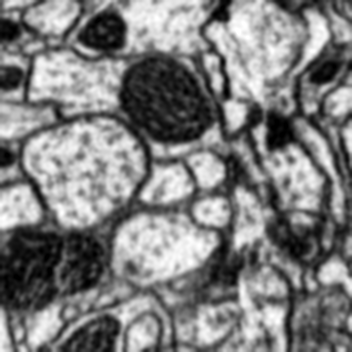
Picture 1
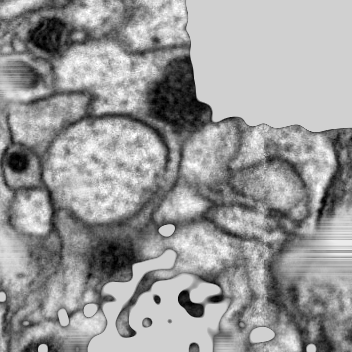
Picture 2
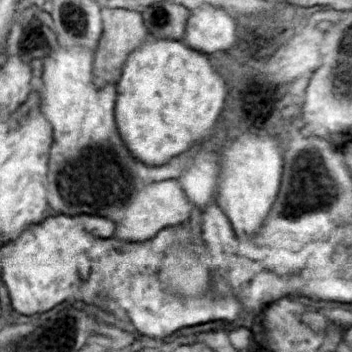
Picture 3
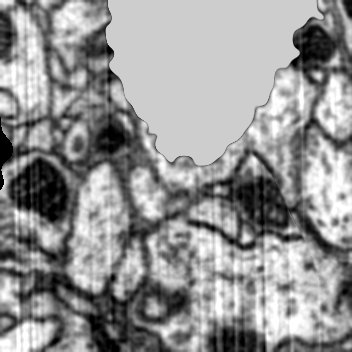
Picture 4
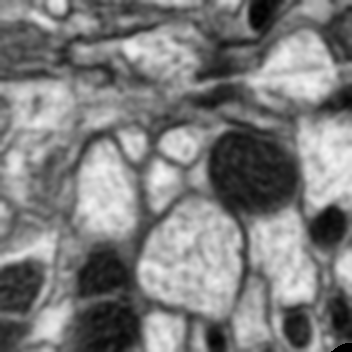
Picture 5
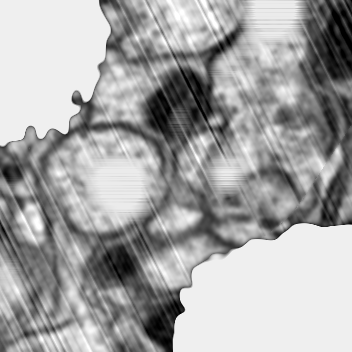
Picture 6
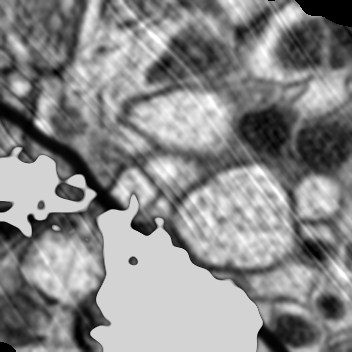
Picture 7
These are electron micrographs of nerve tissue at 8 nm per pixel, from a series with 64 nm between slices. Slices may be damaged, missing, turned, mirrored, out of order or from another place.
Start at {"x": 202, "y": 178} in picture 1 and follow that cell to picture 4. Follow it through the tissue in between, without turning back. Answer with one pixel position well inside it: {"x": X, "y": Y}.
{"x": 217, "y": 212}

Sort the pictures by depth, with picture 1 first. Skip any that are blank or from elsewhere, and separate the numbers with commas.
1, 5, 7, 3, 2, 6, 4

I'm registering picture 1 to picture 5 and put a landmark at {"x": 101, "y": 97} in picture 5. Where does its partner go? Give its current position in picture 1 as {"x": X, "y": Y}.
{"x": 264, "y": 239}

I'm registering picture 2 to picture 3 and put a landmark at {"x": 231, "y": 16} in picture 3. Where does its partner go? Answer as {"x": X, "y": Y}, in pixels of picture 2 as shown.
{"x": 16, "y": 232}

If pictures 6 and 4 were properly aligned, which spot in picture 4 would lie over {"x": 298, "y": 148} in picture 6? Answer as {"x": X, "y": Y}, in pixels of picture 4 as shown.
{"x": 214, "y": 319}

